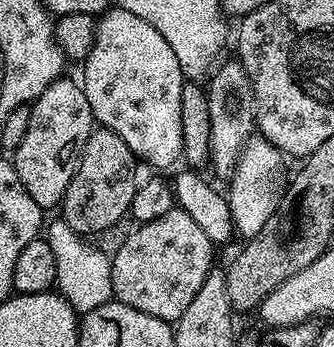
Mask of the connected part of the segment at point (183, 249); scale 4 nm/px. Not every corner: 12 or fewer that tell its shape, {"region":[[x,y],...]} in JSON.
{"region":[[180,210],[140,223],[111,255],[118,302],[174,324],[213,270]]}

